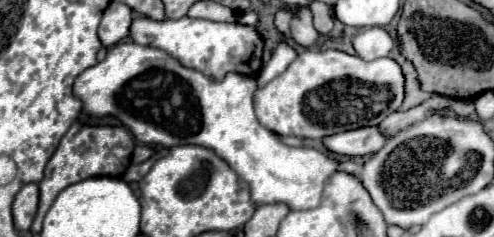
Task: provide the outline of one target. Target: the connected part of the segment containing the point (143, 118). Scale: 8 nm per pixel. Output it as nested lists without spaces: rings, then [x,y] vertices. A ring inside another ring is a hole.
[[[120,42],[112,46],[106,58],[86,68],[72,86],[72,94],[82,102],[82,110],[88,116],[94,118],[114,116],[134,134],[136,140],[144,144],[160,144],[164,148],[178,144],[196,144],[196,146],[212,148],[238,174],[238,180],[248,184],[254,206],[284,202],[284,194],[286,194],[286,204],[290,206],[290,210],[316,208],[320,204],[322,184],[330,174],[338,170],[336,168],[338,162],[318,150],[292,148],[276,140],[276,136],[270,130],[266,130],[254,114],[254,102],[252,102],[254,90],[256,90],[256,78],[242,74],[228,74],[222,82],[216,82],[204,76],[202,72],[184,68],[164,50],[140,46],[136,42]]]

